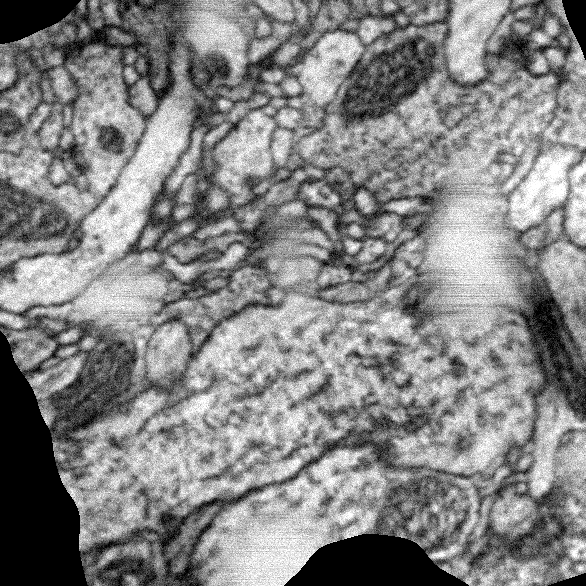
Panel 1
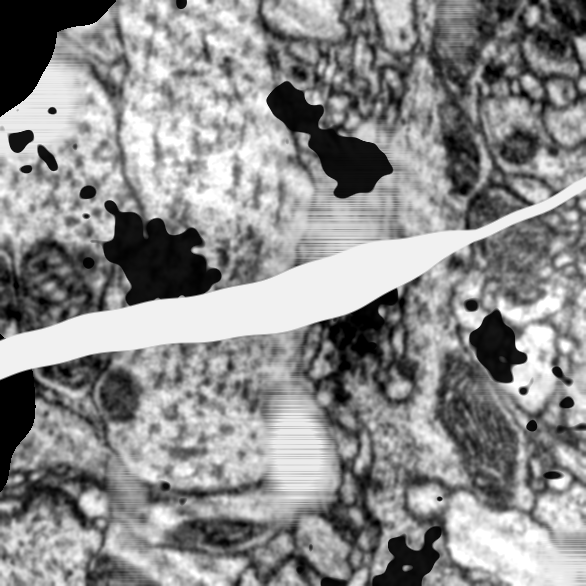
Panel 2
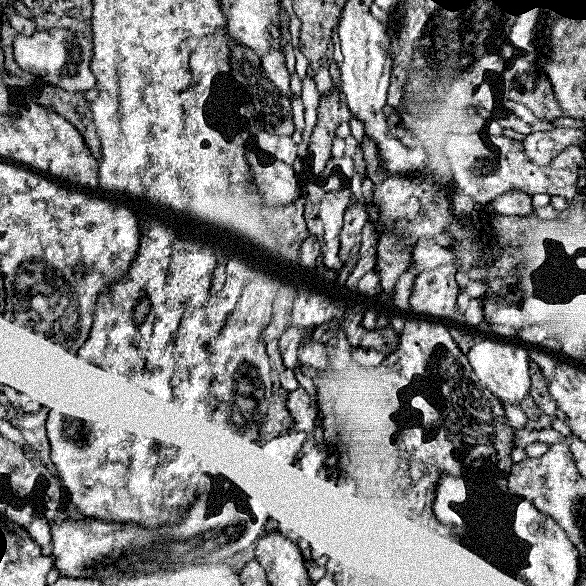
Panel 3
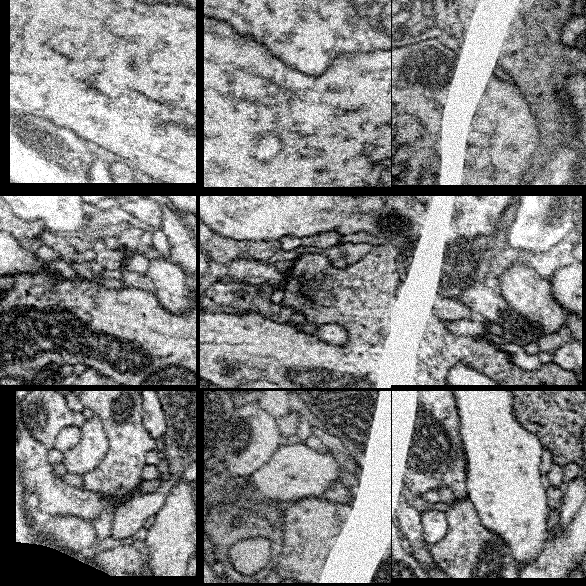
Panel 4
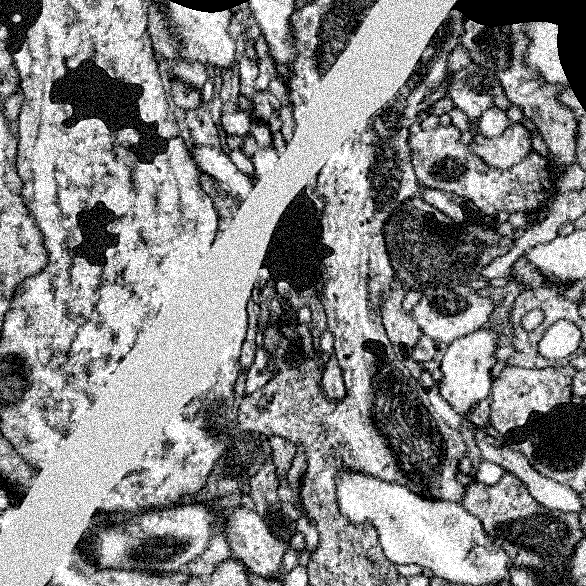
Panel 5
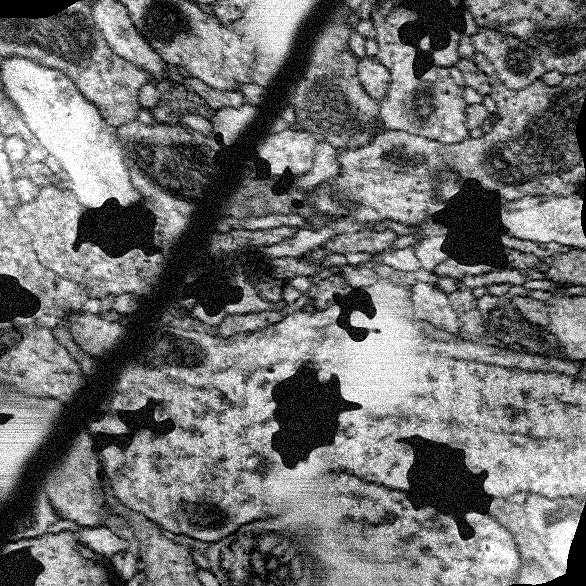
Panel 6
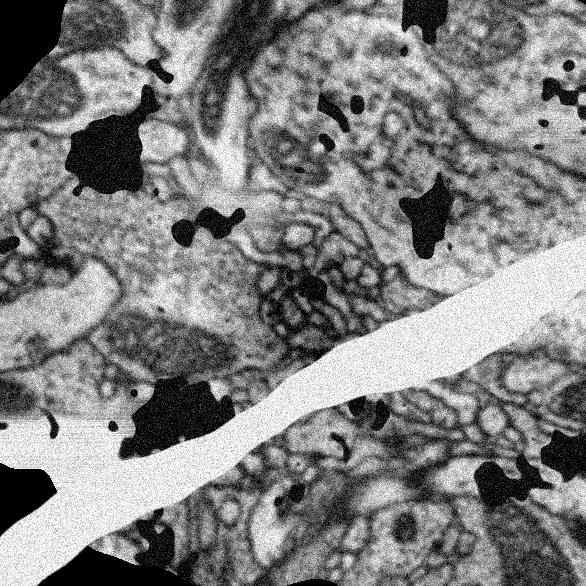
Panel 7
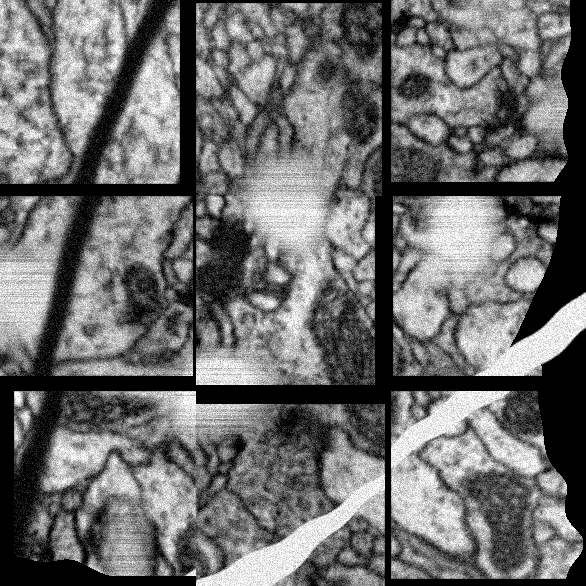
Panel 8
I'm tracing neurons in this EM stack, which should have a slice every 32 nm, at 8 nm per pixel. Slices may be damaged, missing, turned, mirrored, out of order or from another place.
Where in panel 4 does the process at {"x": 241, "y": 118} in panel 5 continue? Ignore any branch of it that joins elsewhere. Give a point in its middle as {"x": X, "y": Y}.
{"x": 129, "y": 241}

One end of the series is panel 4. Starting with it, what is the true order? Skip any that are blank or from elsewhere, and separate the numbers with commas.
4, 5, 2, 8, 6, 3, 7, 1

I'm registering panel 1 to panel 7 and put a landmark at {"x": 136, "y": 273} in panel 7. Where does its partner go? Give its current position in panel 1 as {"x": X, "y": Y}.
{"x": 450, "y": 105}

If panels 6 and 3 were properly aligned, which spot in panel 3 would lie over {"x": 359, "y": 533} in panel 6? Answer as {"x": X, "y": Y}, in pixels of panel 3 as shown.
{"x": 75, "y": 216}

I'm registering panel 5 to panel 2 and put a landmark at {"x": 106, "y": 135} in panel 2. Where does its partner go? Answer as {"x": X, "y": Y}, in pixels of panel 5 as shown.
{"x": 5, "y": 166}

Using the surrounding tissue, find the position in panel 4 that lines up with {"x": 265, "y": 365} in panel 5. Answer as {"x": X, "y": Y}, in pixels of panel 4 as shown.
{"x": 335, "y": 261}

